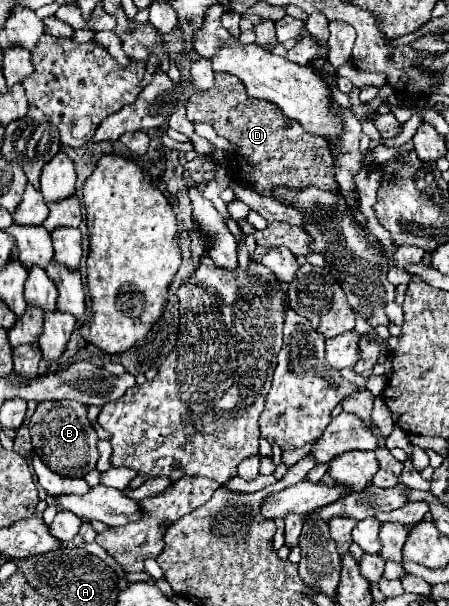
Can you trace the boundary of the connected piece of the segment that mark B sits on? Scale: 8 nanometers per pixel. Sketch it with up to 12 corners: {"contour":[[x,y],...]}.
{"contour":[[42,401],[28,427],[54,473],[84,477],[100,453],[78,401]]}

